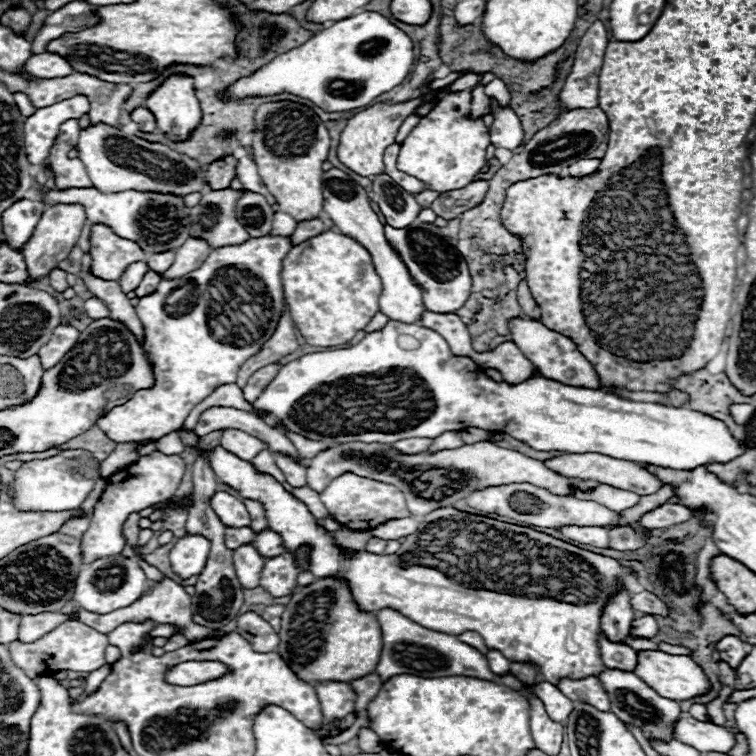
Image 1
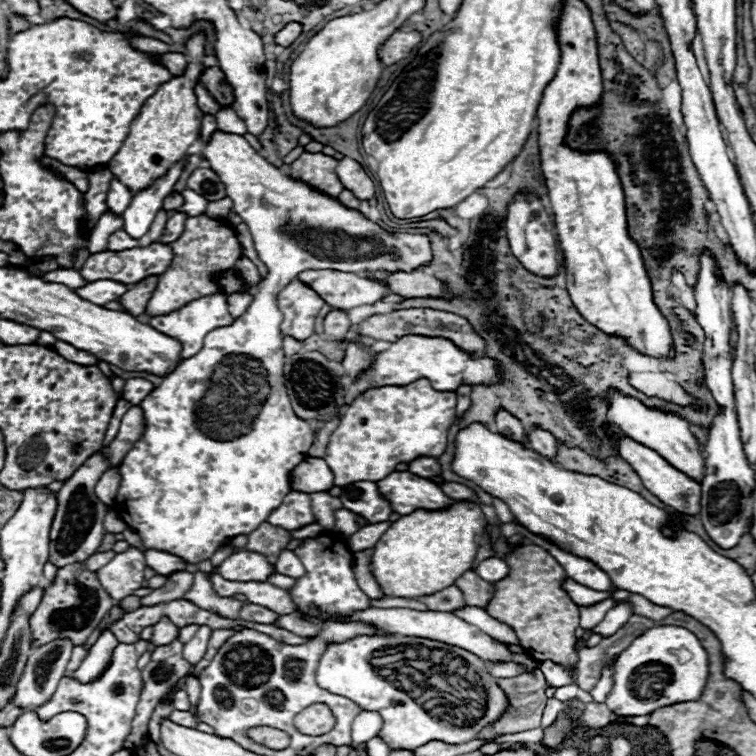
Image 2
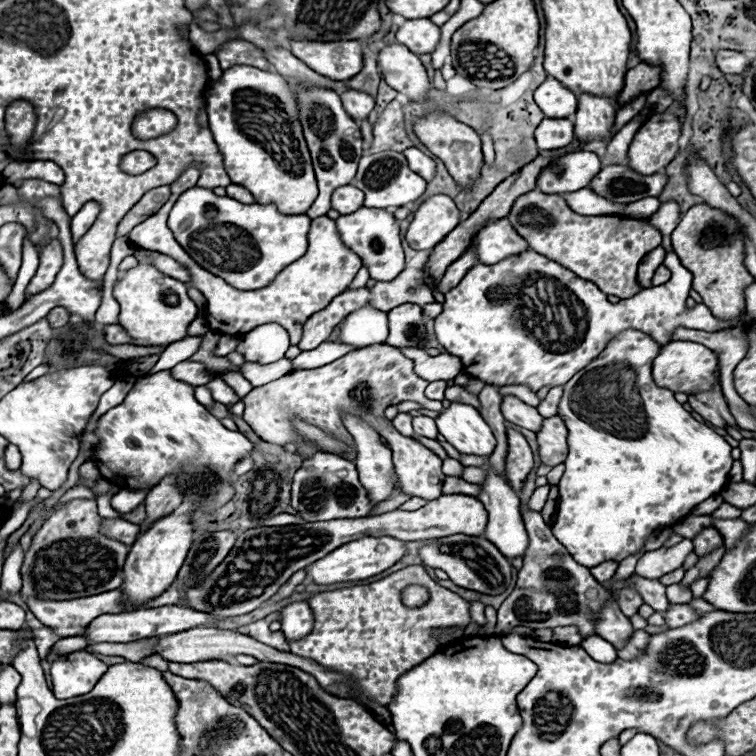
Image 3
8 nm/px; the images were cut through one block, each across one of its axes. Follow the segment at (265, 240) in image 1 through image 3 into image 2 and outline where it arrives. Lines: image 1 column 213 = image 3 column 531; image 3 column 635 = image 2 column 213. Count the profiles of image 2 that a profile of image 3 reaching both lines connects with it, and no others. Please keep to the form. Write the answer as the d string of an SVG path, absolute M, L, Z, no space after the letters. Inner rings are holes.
M214 294L214 296L196 298L196 300L188 302L186 306L170 312L170 314L164 314L164 316L146 316L144 322L150 324L152 328L156 328L158 332L168 334L174 340L180 340L180 344L182 344L180 360L186 360L186 358L194 356L194 352L198 352L202 348L204 338L206 338L208 332L212 332L218 326L230 326L234 322L234 318L228 312L228 304L226 304L224 294Z

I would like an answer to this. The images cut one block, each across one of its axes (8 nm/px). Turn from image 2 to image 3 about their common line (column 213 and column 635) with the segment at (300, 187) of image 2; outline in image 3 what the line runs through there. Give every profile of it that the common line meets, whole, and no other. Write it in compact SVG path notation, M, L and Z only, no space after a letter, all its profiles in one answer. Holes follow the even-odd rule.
M668 108L666 112L652 114L640 126L634 142L630 144L628 166L646 176L666 168L678 152L678 140L682 134L680 130L682 122L678 116L678 108ZM628 330L608 344L588 368L582 368L568 384L564 384L558 416L570 430L570 454L564 462L566 472L558 484L560 502L552 534L566 546L578 564L588 568L608 560L622 562L624 558L638 554L654 530L676 524L688 516L694 506L722 492L728 482L728 472L734 462L730 456L732 446L716 434L714 428L698 422L684 410L672 390L654 384L650 368L658 352L660 344L648 334Z

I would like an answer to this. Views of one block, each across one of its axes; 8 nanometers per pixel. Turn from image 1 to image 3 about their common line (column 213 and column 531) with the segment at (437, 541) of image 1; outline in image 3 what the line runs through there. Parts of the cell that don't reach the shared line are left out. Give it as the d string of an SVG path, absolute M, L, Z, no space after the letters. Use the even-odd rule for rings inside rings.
M506 428L508 434L508 456L506 456L506 472L512 488L518 492L520 484L524 484L524 476L532 470L534 458L526 438L516 428Z

